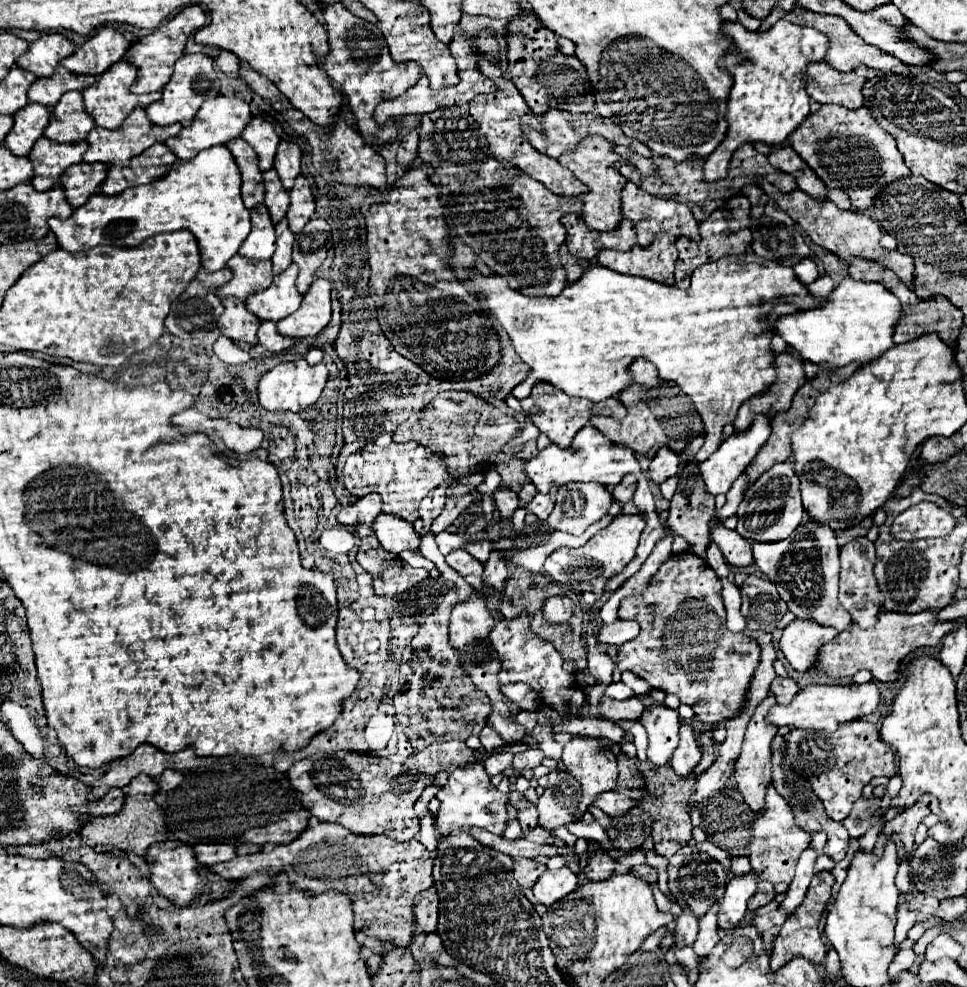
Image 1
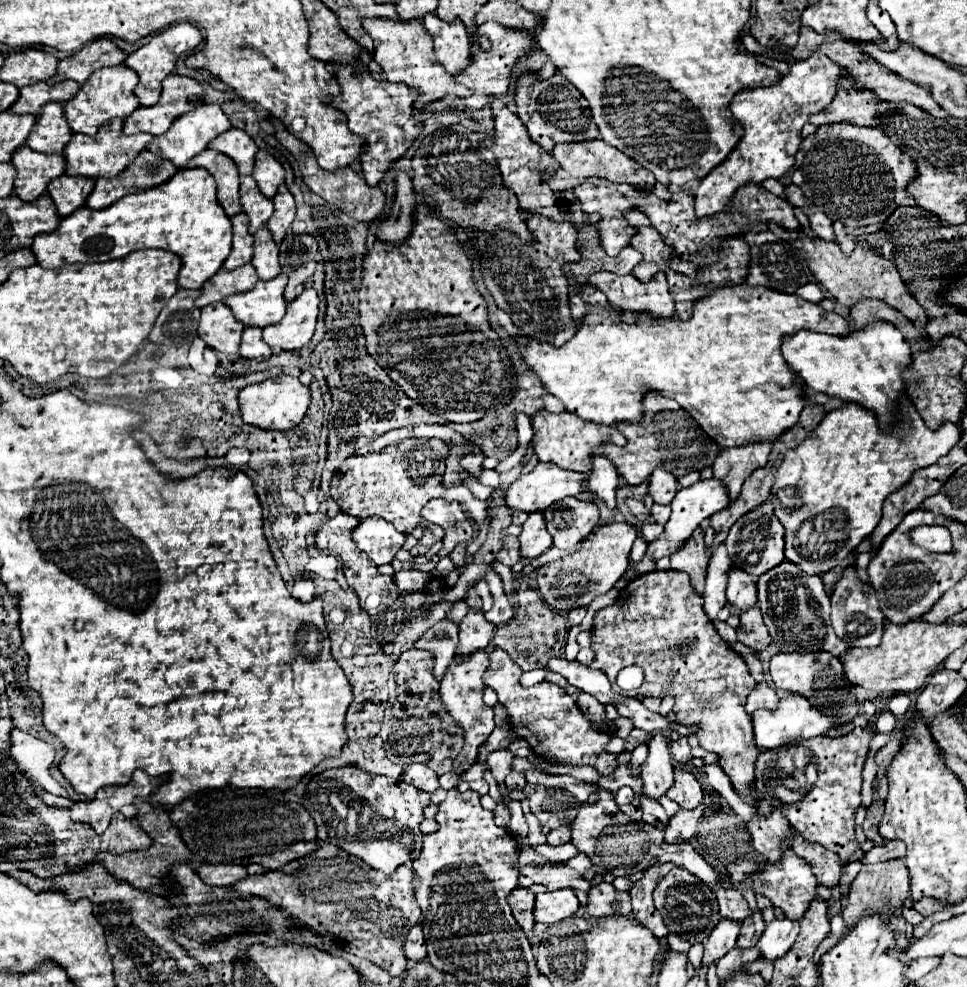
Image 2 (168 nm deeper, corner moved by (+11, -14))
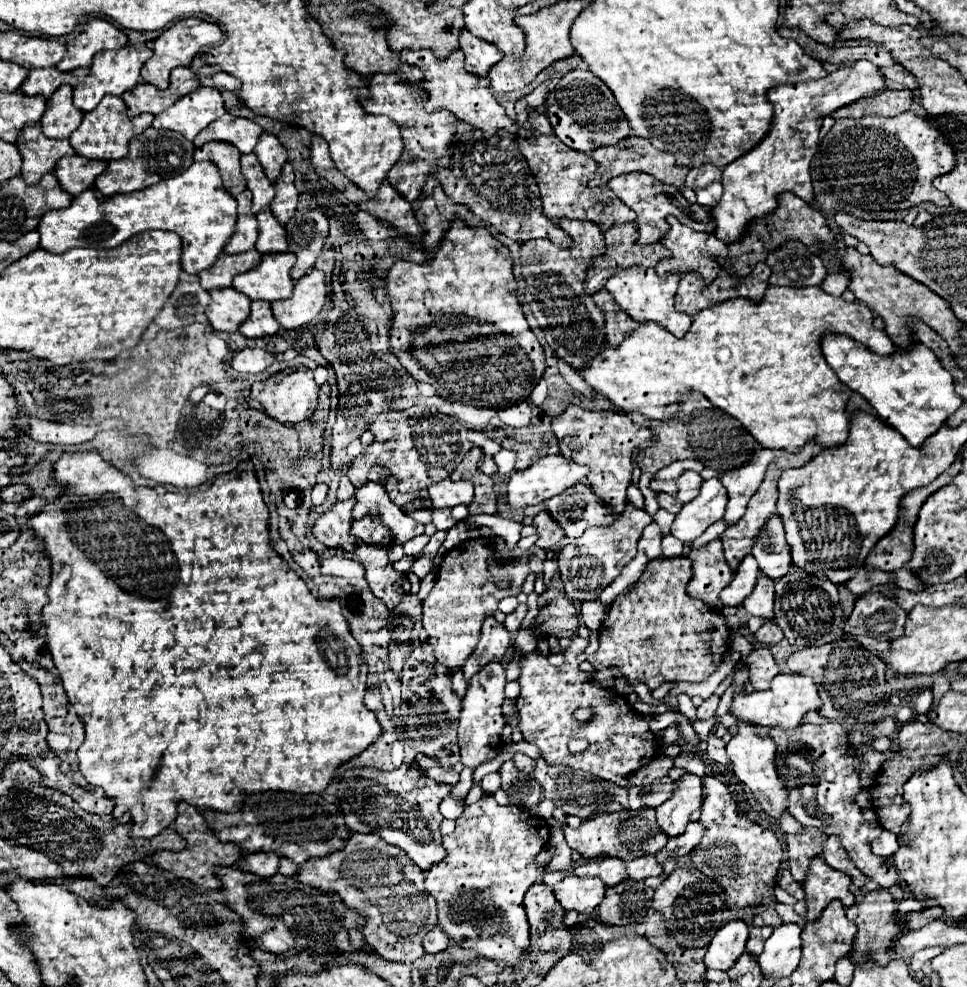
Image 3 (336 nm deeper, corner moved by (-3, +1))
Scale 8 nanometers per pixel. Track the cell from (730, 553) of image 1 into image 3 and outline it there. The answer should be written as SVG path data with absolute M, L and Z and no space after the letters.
M760 577L752 595L742 603L748 615L760 617L764 621L774 621L774 581Z

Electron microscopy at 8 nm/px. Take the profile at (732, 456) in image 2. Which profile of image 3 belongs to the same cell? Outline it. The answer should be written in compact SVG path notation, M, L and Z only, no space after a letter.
M756 449L756 453L752 455L748 465L722 475L720 481L728 491L728 505L726 505L726 513L724 513L726 525L734 525L740 521L750 497L758 491L758 487L764 479L766 467L772 461L774 461L772 449Z

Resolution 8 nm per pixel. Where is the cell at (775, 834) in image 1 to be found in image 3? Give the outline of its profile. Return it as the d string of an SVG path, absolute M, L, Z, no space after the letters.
M822 857L812 859L812 867L804 881L806 905L808 905L808 921L818 921L820 913L828 907L830 901L838 899L844 907L852 907L856 903L854 895L850 893L852 879L846 873L840 873L824 863Z

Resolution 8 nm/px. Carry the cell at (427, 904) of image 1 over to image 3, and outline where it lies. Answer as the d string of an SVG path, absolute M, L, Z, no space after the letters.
M434 927L426 937L424 937L424 951L426 953L440 953L448 947L450 943L450 937L440 929L440 927Z

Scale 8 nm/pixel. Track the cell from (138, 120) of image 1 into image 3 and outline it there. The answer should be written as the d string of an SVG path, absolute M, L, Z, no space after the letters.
M104 97L96 109L84 113L80 127L70 135L70 143L78 155L88 159L104 159L104 161L120 159L128 155L128 141L140 135L146 127L150 127L152 119L154 119L152 113L128 117L122 97Z

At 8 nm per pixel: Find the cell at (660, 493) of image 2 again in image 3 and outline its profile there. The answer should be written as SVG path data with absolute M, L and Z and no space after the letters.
M684 471L678 479L678 501L680 503L688 503L696 497L696 493L700 491L700 485L702 485L702 477L694 471Z

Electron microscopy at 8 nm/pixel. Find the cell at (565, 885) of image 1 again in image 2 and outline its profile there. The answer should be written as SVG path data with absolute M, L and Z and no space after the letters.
M570 888L548 890L542 894L536 894L534 920L544 922L544 924L554 924L568 916L574 916L578 906L580 906L580 902Z

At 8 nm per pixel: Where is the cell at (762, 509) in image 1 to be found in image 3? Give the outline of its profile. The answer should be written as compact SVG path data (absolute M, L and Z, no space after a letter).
M780 517L768 519L756 539L752 555L756 557L760 571L770 579L780 579L784 577L784 573L790 573L790 549L784 539L784 527Z

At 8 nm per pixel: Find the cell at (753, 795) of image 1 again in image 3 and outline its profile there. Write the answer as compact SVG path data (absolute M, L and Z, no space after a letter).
M806 827L804 833L798 833L798 835L786 835L786 843L788 843L786 861L792 871L792 877L800 885L804 883L812 857L822 855L822 845L826 837L828 835L816 827Z

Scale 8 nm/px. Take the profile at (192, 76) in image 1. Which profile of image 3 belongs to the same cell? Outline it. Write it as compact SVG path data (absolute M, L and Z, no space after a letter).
M140 83L136 85L136 89L132 89L132 93L124 93L124 103L126 103L126 113L128 117L140 115L140 113L160 113L166 107L170 107L174 101L180 99L180 93L176 91L162 91L162 97L156 99L156 87L148 85L148 83Z

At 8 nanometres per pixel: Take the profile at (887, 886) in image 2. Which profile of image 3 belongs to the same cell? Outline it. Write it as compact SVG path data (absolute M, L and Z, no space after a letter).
M886 889L870 891L862 903L856 903L846 911L846 917L854 921L858 927L854 945L852 945L852 963L860 961L864 953L872 953L872 957L888 949L906 927L898 921L896 903Z

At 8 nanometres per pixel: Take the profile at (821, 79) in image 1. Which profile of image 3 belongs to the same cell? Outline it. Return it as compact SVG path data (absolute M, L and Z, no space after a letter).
M886 89L876 97L866 97L862 101L856 101L854 105L846 105L842 109L838 109L836 113L832 113L834 119L844 119L844 117L852 117L852 119L860 119L866 115L880 115L880 117L896 117L904 111L910 111L914 93L904 89L904 91L892 91Z

